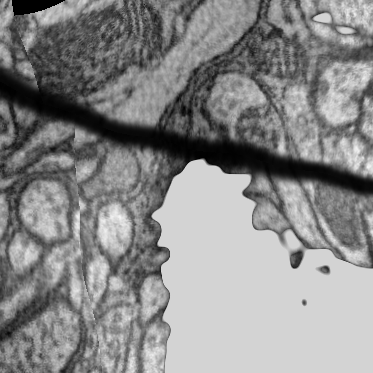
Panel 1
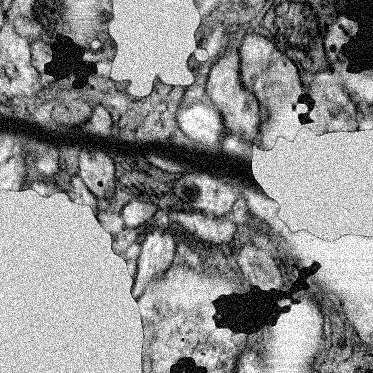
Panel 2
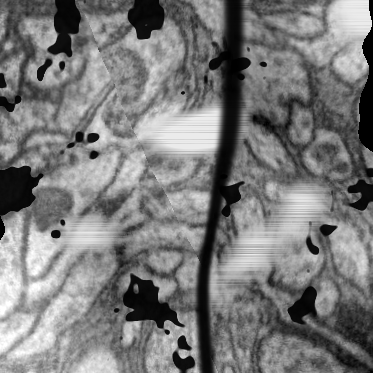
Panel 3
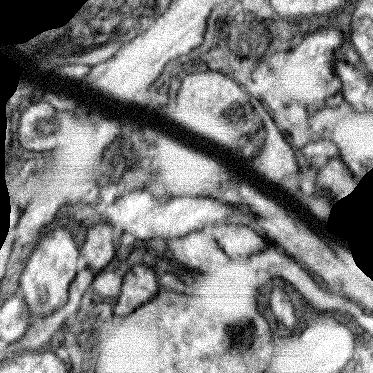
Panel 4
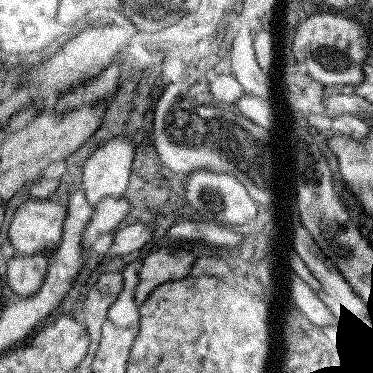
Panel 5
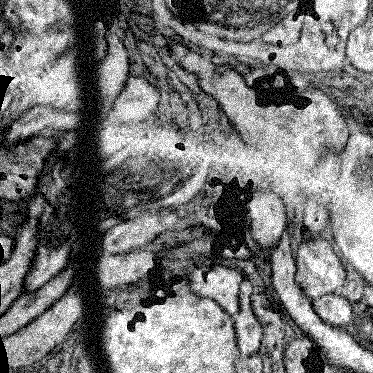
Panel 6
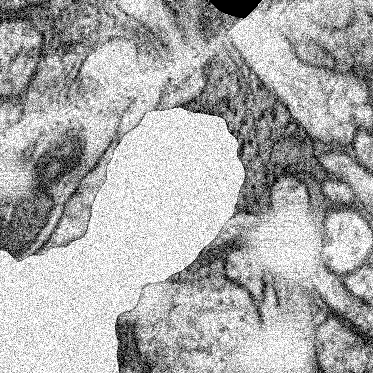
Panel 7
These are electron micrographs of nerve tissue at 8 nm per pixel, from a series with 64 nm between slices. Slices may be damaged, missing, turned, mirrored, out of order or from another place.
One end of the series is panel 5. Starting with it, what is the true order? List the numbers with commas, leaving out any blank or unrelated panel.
5, 2, 6, 7, 1, 3, 4

